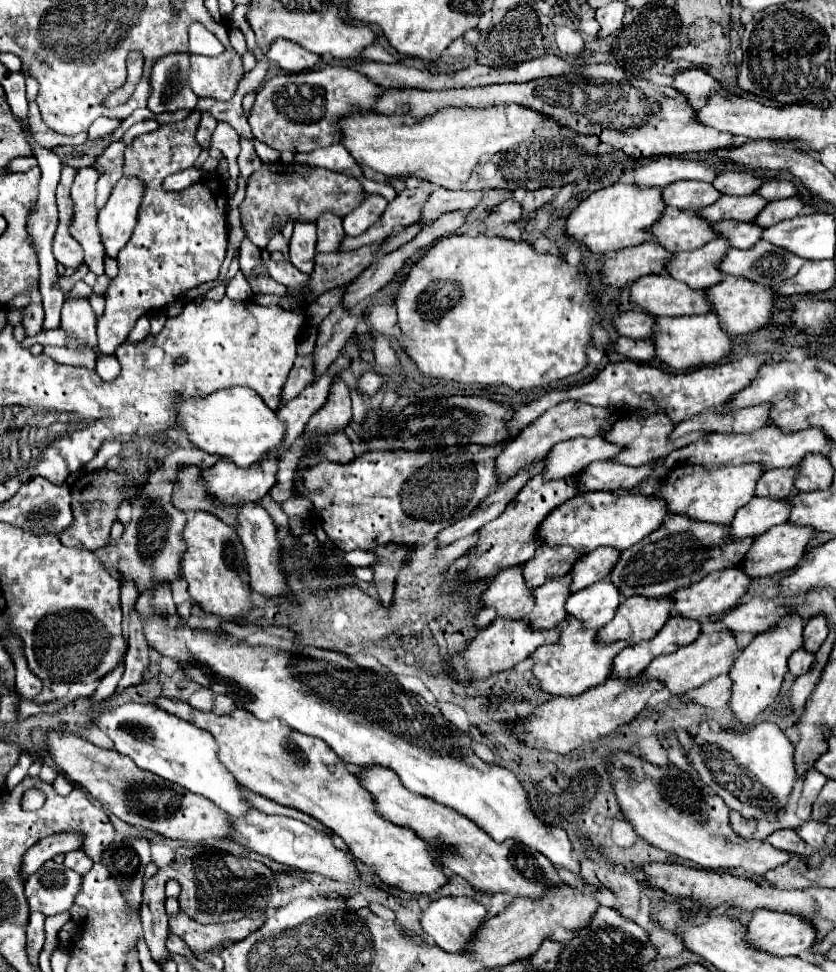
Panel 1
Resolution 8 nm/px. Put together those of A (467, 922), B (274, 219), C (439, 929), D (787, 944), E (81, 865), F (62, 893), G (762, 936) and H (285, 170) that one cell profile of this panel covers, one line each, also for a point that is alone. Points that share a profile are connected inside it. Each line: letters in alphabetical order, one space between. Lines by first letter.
A C
B H
D G
E
F

